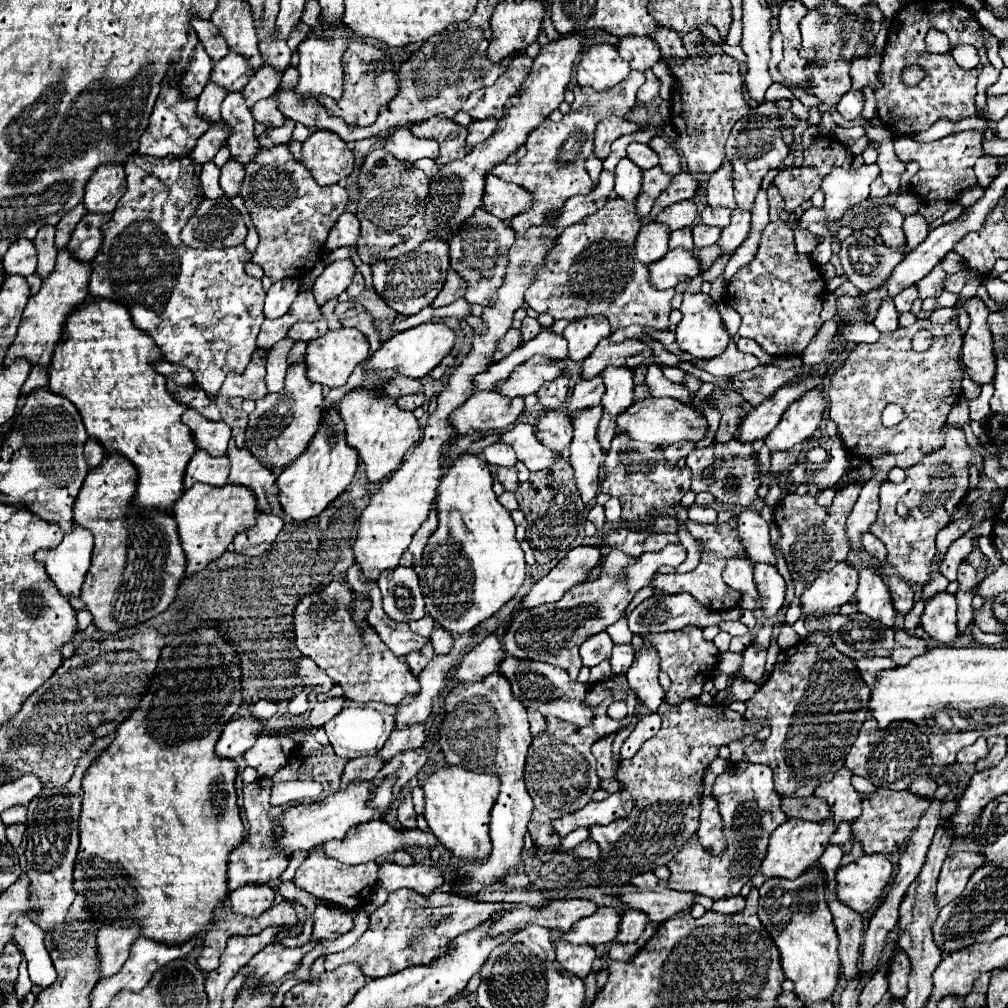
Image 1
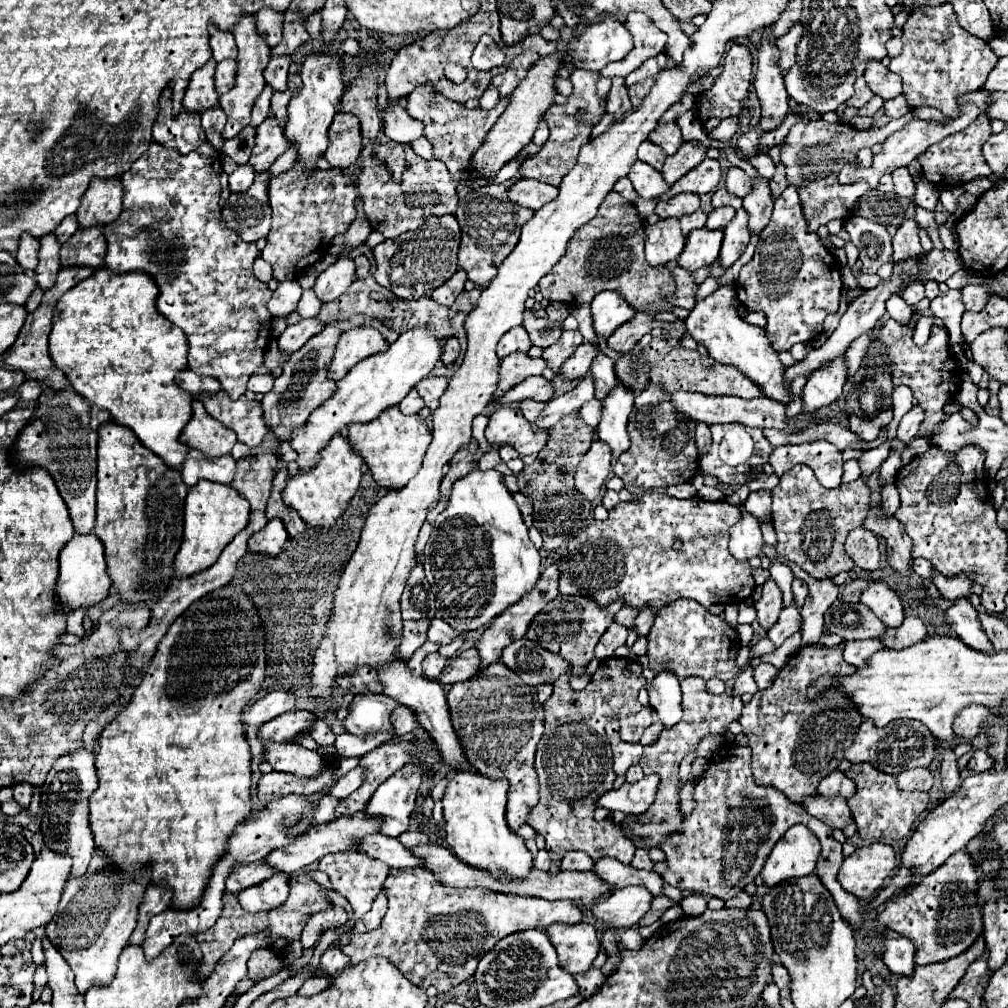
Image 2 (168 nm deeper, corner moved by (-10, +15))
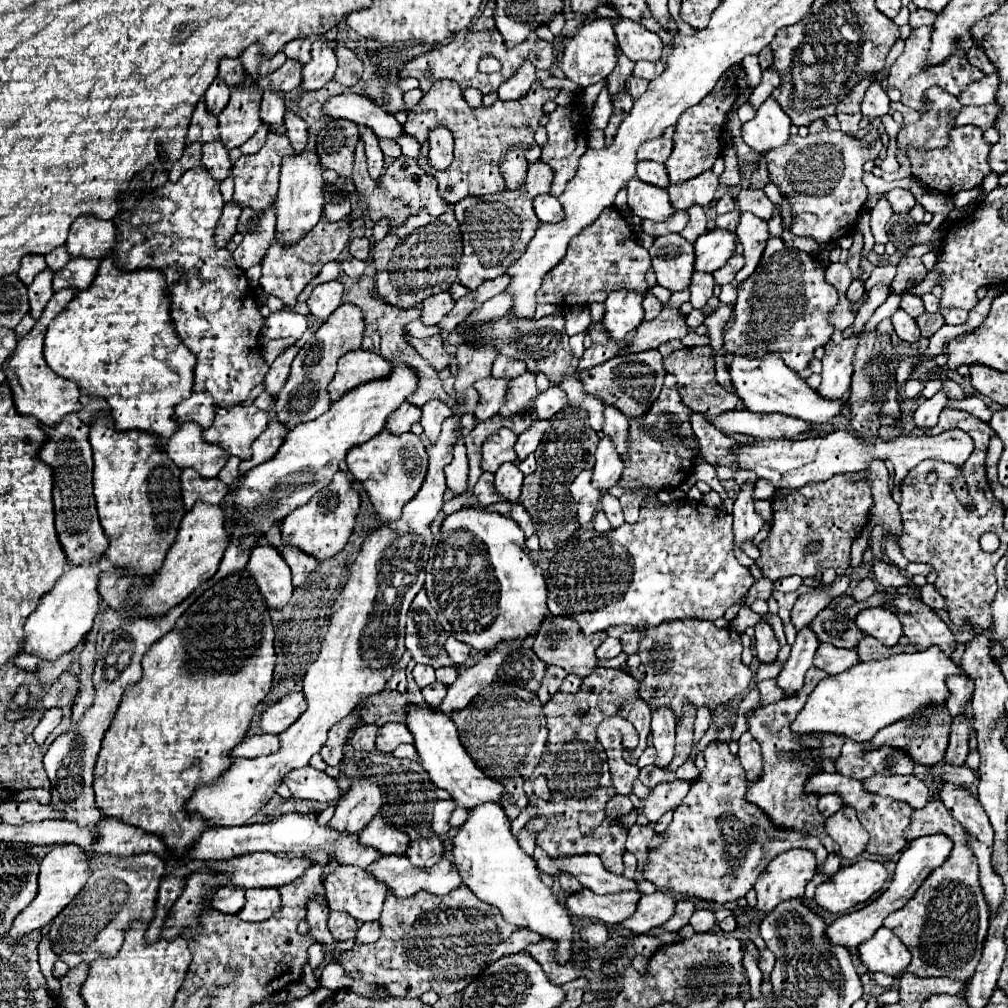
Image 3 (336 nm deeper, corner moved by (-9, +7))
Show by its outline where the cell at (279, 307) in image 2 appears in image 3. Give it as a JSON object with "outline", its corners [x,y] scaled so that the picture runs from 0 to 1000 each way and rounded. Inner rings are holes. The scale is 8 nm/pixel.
{"outline":[[[278,307],[262,318],[258,332],[262,334],[262,338],[272,338],[272,336],[280,336],[280,334],[298,336],[304,326],[306,326],[306,320],[304,320],[302,313]]]}

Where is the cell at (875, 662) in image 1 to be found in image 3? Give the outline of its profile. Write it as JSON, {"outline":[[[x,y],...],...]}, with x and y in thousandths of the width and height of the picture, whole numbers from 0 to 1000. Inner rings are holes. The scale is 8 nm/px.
{"outline":[[[812,640],[812,646],[808,650],[808,662],[819,666],[821,670],[831,670],[845,660],[851,658],[851,650],[847,644],[831,644],[827,640]]]}

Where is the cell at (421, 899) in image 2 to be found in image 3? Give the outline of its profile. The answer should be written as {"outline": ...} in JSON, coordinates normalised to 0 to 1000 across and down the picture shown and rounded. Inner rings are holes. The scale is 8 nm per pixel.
{"outline":[[[460,878],[446,884],[440,890],[433,890],[423,884],[417,884],[409,890],[397,892],[385,886],[377,916],[379,916],[377,932],[369,938],[351,938],[351,941],[337,945],[337,957],[343,961],[343,965],[349,971],[383,979],[387,987],[397,991],[417,989],[425,981],[431,981],[435,987],[442,987],[442,989],[456,985],[462,981],[462,977],[466,977],[474,969],[474,965],[478,965],[478,961],[488,957],[488,953],[494,953],[500,947],[516,945],[520,943],[522,938],[532,936],[532,926],[502,916],[498,906],[492,900],[478,896]]]}

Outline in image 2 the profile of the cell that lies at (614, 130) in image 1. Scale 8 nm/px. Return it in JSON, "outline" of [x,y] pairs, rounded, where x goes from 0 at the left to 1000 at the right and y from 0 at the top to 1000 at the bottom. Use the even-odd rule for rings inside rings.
{"outline":[[[608,76],[608,86],[602,94],[602,112],[606,112],[610,118],[618,116],[626,108],[626,100],[622,96],[622,86],[620,78]]]}

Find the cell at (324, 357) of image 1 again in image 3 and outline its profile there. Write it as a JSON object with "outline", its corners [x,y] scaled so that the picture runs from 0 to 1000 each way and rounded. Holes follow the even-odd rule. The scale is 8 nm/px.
{"outline":[[[347,348],[335,358],[335,368],[325,382],[329,398],[335,398],[345,386],[361,382],[361,378],[373,378],[389,368],[389,360],[369,348]]]}

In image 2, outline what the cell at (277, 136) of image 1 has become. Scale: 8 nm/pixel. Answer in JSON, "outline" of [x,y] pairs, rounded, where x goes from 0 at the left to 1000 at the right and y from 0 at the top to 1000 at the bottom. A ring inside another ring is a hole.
{"outline":[[[265,116],[255,126],[255,142],[251,146],[251,154],[247,162],[253,170],[265,170],[269,162],[287,148],[287,140],[283,140],[283,130],[273,116]]]}

